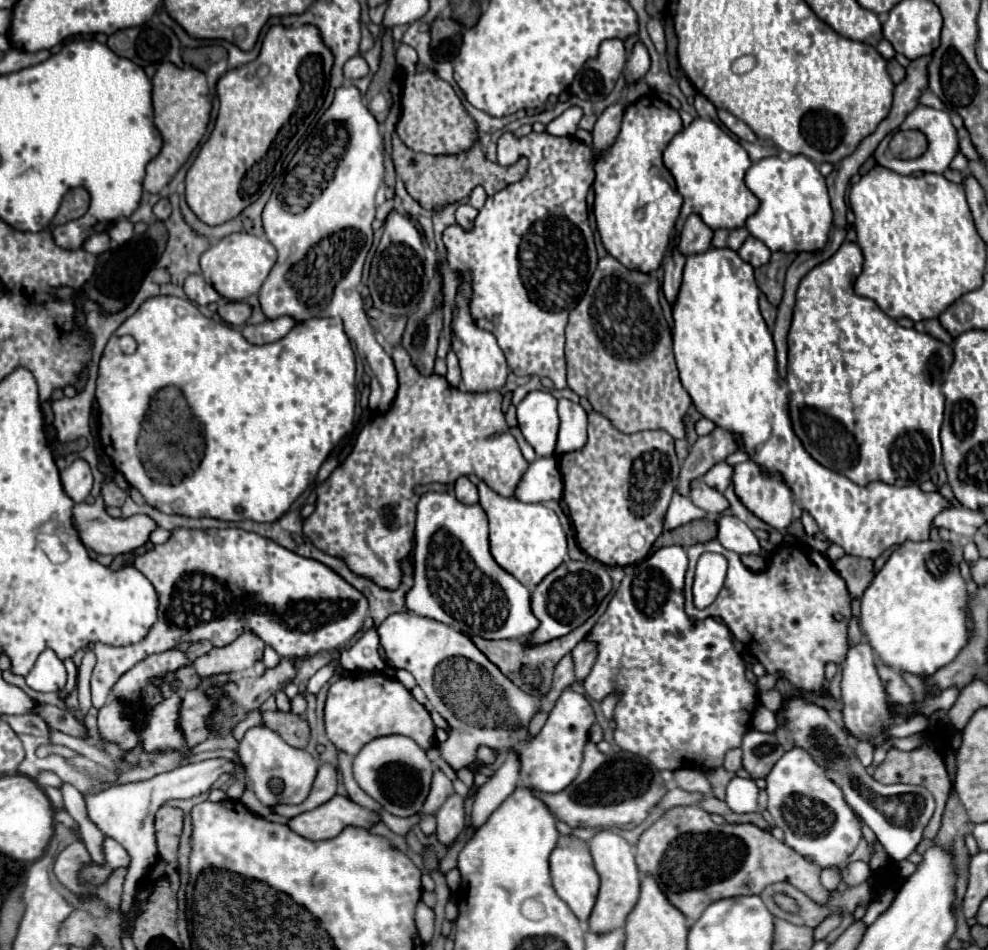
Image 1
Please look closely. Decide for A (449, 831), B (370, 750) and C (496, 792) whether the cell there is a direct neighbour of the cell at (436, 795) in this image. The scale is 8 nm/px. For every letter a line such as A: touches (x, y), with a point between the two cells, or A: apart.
A: touches (443, 802)
B: touches (428, 791)
C: apart

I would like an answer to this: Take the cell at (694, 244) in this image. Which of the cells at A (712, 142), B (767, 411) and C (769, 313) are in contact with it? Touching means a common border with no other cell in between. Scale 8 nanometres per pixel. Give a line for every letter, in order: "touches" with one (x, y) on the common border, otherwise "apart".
A: touches (700, 218)
B: touches (699, 252)
C: apart

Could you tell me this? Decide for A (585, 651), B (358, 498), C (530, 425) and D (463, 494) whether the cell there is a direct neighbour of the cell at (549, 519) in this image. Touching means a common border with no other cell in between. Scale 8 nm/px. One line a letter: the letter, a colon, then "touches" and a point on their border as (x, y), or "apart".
A: apart
B: touches (495, 490)
C: apart
D: touches (478, 494)

